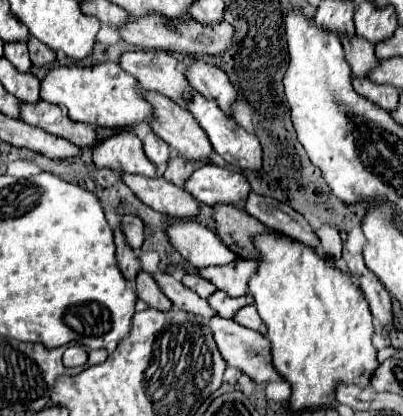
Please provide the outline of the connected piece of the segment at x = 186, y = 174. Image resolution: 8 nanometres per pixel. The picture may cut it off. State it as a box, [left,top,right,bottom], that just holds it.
[163,155,195,187]

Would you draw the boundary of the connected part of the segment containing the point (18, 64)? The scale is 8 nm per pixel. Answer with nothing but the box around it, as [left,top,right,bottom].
[5,43,31,73]

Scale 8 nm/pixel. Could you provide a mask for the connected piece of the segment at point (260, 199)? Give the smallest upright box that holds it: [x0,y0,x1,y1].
[245,193,319,249]

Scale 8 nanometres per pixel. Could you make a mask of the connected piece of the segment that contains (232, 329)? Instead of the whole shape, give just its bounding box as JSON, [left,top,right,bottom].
[209,317,279,383]

